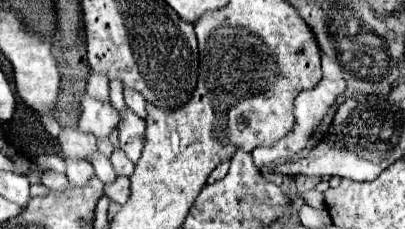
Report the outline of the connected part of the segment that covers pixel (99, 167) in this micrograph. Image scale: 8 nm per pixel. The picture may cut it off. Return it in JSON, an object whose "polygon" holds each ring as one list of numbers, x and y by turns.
{"polygon":[[94,153,94,155,90,157,90,161,88,161,88,163,94,167,96,175,98,175,104,183,108,183,108,181,114,181,114,179,116,179,114,167,112,167,110,159,108,159,104,153]]}

